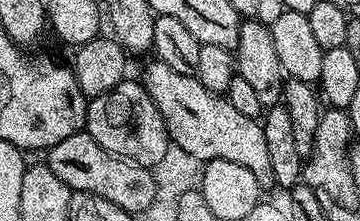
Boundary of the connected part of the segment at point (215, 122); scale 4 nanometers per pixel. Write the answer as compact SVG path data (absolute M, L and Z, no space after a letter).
M151 61L147 72L141 76L141 82L157 105L174 146L185 149L185 153L200 161L237 161L237 165L245 165L245 169L257 177L260 188L267 189L267 186L270 188L274 184L273 164L269 162L269 149L265 146L265 133L259 119L237 113L227 98L205 89L194 75L178 75L169 69L169 65L158 61Z

